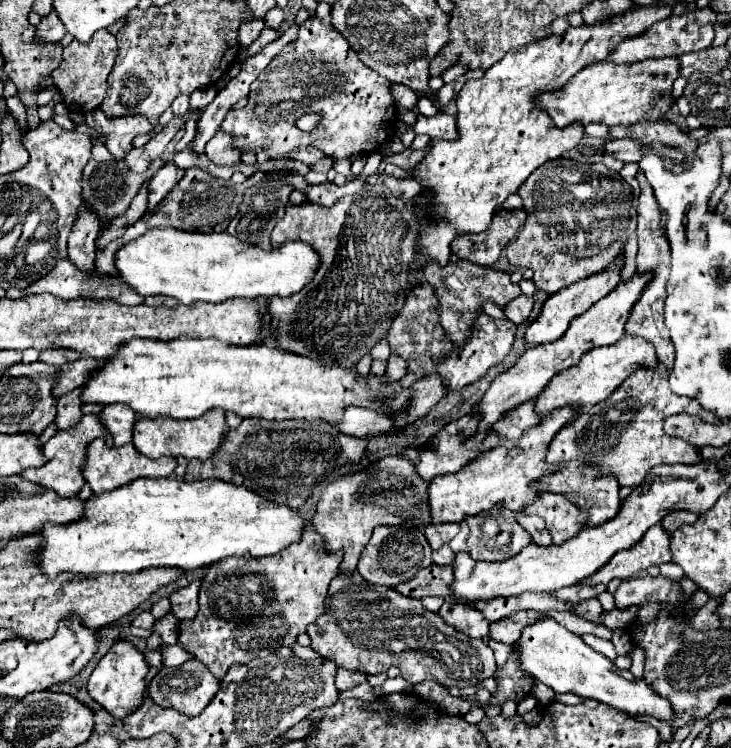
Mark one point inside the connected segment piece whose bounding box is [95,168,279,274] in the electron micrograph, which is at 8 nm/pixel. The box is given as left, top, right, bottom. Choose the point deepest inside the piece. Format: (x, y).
(201, 203)

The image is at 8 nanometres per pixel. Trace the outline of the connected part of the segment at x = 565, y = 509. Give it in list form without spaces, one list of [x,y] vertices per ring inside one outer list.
[[[551,492],[537,496],[521,512],[541,516],[547,524],[553,544],[563,544],[565,540],[573,538],[585,524],[585,514],[577,510],[577,506],[573,506],[565,496],[551,494]]]

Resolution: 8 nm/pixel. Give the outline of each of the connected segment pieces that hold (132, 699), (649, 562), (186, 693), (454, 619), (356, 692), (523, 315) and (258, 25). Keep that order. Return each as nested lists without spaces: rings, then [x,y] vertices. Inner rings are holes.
[[[117,640],[109,652],[97,662],[95,670],[89,676],[87,682],[87,690],[89,696],[99,702],[113,718],[123,720],[129,712],[133,712],[133,708],[137,708],[137,704],[141,704],[143,694],[145,694],[145,674],[149,672],[149,664],[143,656],[143,652],[139,652],[131,642],[127,640]]]
[[[655,524],[645,532],[645,536],[637,542],[637,546],[617,552],[603,568],[599,568],[593,576],[589,576],[585,582],[579,582],[581,586],[597,586],[597,584],[609,584],[613,578],[629,580],[645,572],[649,566],[657,566],[671,560],[669,550],[669,536],[661,528],[661,524]]]
[[[187,660],[177,668],[163,666],[149,684],[149,696],[153,696],[153,700],[161,706],[177,708],[179,712],[197,716],[197,712],[201,712],[209,704],[209,700],[217,694],[219,688],[221,688],[219,678],[215,678],[205,664],[201,664],[199,660]]]
[[[445,602],[439,610],[443,620],[455,630],[471,636],[471,638],[489,638],[489,620],[477,608],[469,604],[449,604]]]
[[[365,682],[365,684],[361,684],[361,686],[355,686],[353,690],[347,690],[347,692],[341,692],[339,694],[339,700],[341,702],[345,702],[345,700],[349,700],[349,698],[363,698],[363,700],[377,700],[375,698],[375,694],[371,692],[371,686]]]
[[[521,294],[521,296],[517,296],[515,300],[511,300],[503,310],[505,310],[505,316],[507,316],[511,322],[521,324],[521,322],[525,322],[525,320],[529,318],[531,308],[533,308],[533,298]]]
[[[245,20],[247,24],[245,26],[241,26],[239,28],[239,44],[245,48],[245,46],[249,46],[251,42],[255,42],[257,38],[259,38],[259,32],[263,30],[263,20]]]

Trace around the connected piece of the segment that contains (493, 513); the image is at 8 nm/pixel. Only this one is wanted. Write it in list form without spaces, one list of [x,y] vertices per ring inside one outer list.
[[[497,504],[487,512],[479,512],[475,516],[467,516],[465,524],[469,526],[469,538],[467,538],[467,546],[469,546],[469,556],[473,560],[507,560],[509,556],[515,556],[517,552],[521,552],[521,548],[525,548],[531,540],[529,534],[521,528],[521,524],[515,518],[515,512],[505,508],[505,504]]]

